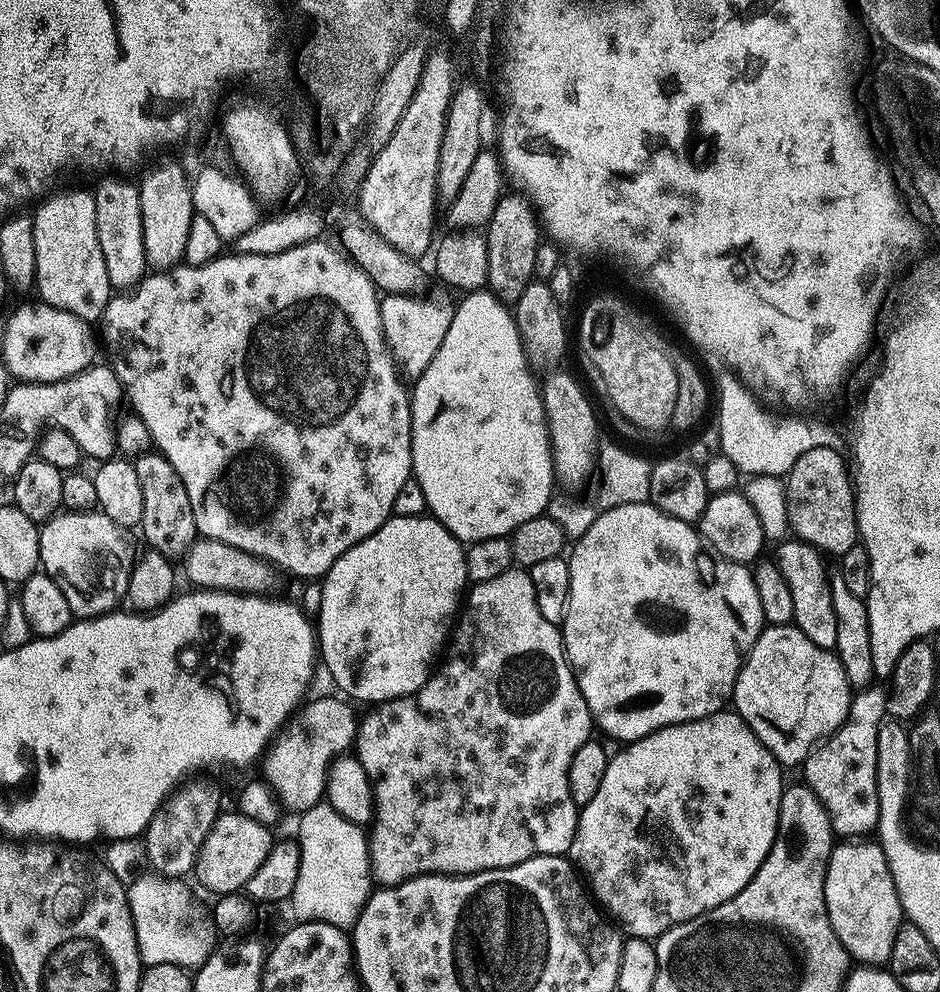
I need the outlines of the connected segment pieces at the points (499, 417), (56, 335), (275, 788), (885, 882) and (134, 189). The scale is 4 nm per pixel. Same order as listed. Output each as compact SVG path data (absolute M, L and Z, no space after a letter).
M490 290L470 292L463 297L459 305L455 305L450 330L446 330L446 338L442 338L442 346L438 346L438 354L430 358L430 366L411 385L412 402L412 476L422 486L422 494L426 494L428 512L450 534L465 545L478 542L482 538L511 537L512 531L522 522L530 522L530 518L545 515L548 501L553 499L554 475L552 468L551 442L548 440L548 420L544 416L541 385L536 382L534 372L524 355L524 343L516 329L516 317L509 305L499 300Z
M39 306L20 308L8 320L8 333L4 336L3 363L20 382L47 382L65 380L90 366L88 356L96 352L98 336L88 332L89 321L72 316L66 310Z
M320 696L312 701L309 699L283 725L282 731L263 753L262 779L281 805L287 811L289 808L293 814L310 810L325 799L324 787L329 766L337 756L347 753L356 743L358 716L352 713L353 705L347 699L336 696Z
M856 838L833 847L826 870L826 910L838 942L842 942L849 957L857 965L884 966L890 958L890 949L894 947L894 934L898 934L906 917L894 886L894 878L890 874L890 866L886 862L886 854L880 849L879 843L872 841L871 844L870 841L868 838Z
M108 178L94 190L95 226L98 242L106 259L106 270L114 290L130 290L147 275L145 243L142 242L142 216L140 189L133 182Z

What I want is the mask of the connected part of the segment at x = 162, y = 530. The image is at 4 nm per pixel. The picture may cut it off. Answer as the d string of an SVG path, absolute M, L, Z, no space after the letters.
M155 450L135 457L134 463L138 470L138 482L142 482L142 518L138 528L144 531L147 547L169 558L186 557L197 541L198 533L194 510L190 506L190 494L186 494L182 478L178 478L168 459Z

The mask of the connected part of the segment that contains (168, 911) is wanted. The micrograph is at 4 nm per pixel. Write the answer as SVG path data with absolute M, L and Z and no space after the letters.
M145 874L127 885L136 945L145 965L173 964L195 970L202 967L218 947L218 933L211 915L206 908L204 912L203 906L192 897L191 890L184 883L175 876Z

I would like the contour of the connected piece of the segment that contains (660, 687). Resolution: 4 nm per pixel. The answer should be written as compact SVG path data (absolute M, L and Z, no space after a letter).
M651 502L604 508L597 515L590 530L586 530L586 534L582 534L571 548L572 556L567 557L570 570L570 598L562 625L564 652L582 690L582 698L586 698L586 706L590 710L595 727L605 736L612 736L621 742L631 742L650 735L657 728L701 720L721 711L727 705L724 703L727 700L729 703L733 699L736 679L744 665L744 658L766 627L762 602L758 602L758 590L752 572L743 564L717 558L711 551L706 550L699 531L693 525L658 510Z

